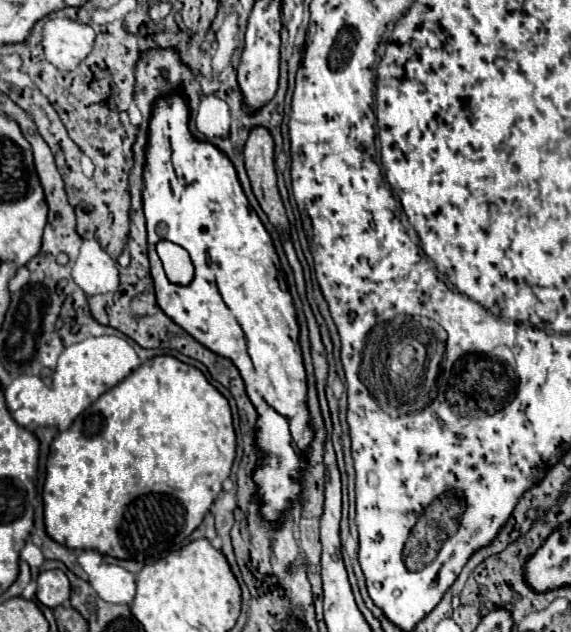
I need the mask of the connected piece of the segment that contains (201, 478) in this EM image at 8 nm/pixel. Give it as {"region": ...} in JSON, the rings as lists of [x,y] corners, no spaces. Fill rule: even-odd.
{"region":[[[158,355],[144,361],[126,379],[122,379],[114,389],[108,389],[90,409],[80,413],[74,423],[56,435],[50,447],[50,457],[46,463],[46,483],[44,483],[44,523],[48,535],[70,547],[70,549],[94,549],[116,559],[134,559],[142,563],[154,563],[166,553],[182,547],[182,541],[202,523],[204,515],[210,511],[214,499],[222,491],[222,481],[228,479],[232,463],[236,457],[236,433],[232,427],[232,411],[226,397],[208,383],[204,373],[192,365],[178,361],[172,355]]]}

